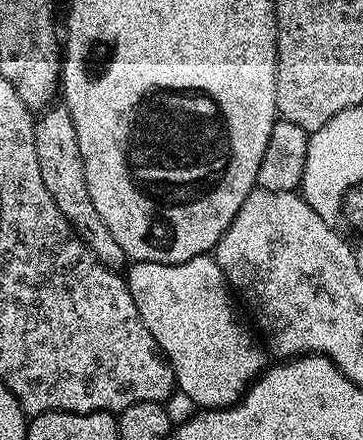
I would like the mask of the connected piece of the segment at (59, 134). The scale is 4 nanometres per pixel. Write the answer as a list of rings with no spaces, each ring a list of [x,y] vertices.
[[[51,105],[37,116],[34,124],[36,137],[37,161],[40,175],[56,201],[57,208],[64,213],[70,226],[81,238],[95,259],[101,261],[110,270],[123,270],[128,263],[126,254],[116,242],[116,237],[104,225],[96,205],[88,193],[87,173],[84,169],[83,155],[80,153],[79,141],[76,138],[76,125],[72,121],[69,109],[64,105]]]

